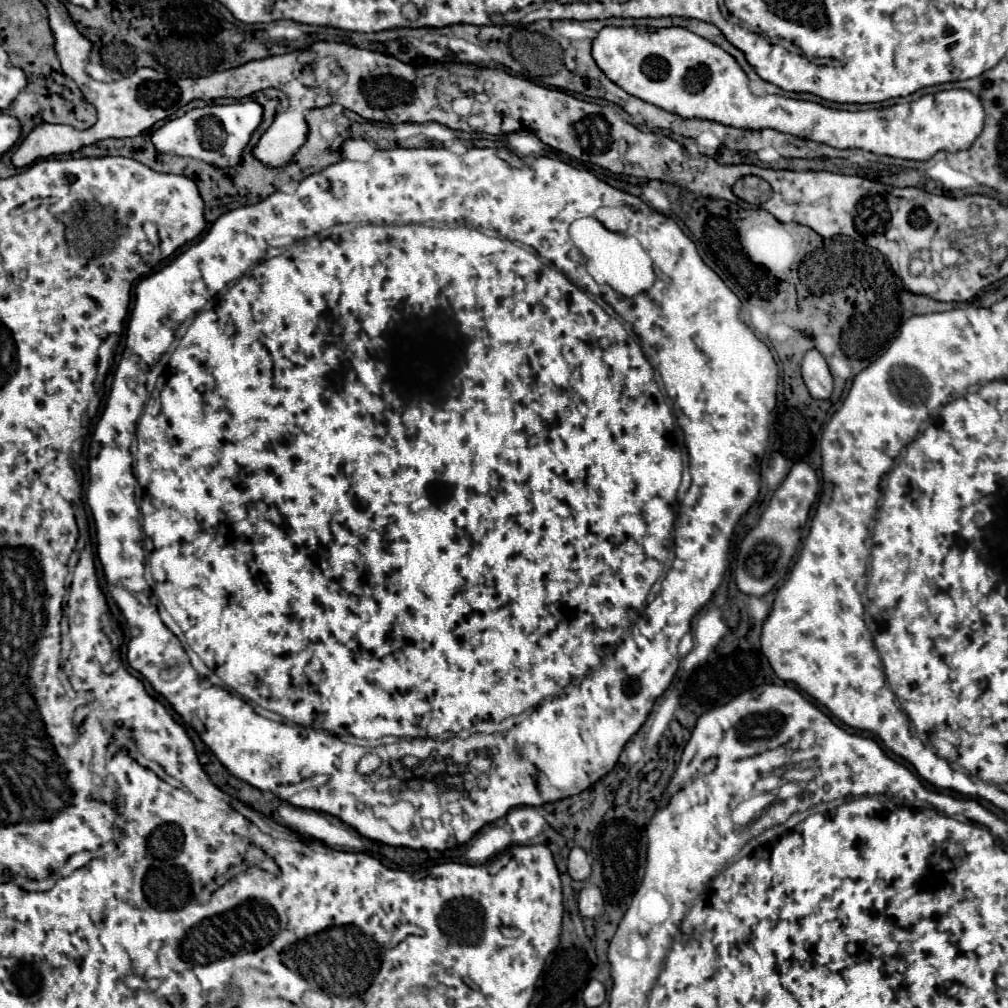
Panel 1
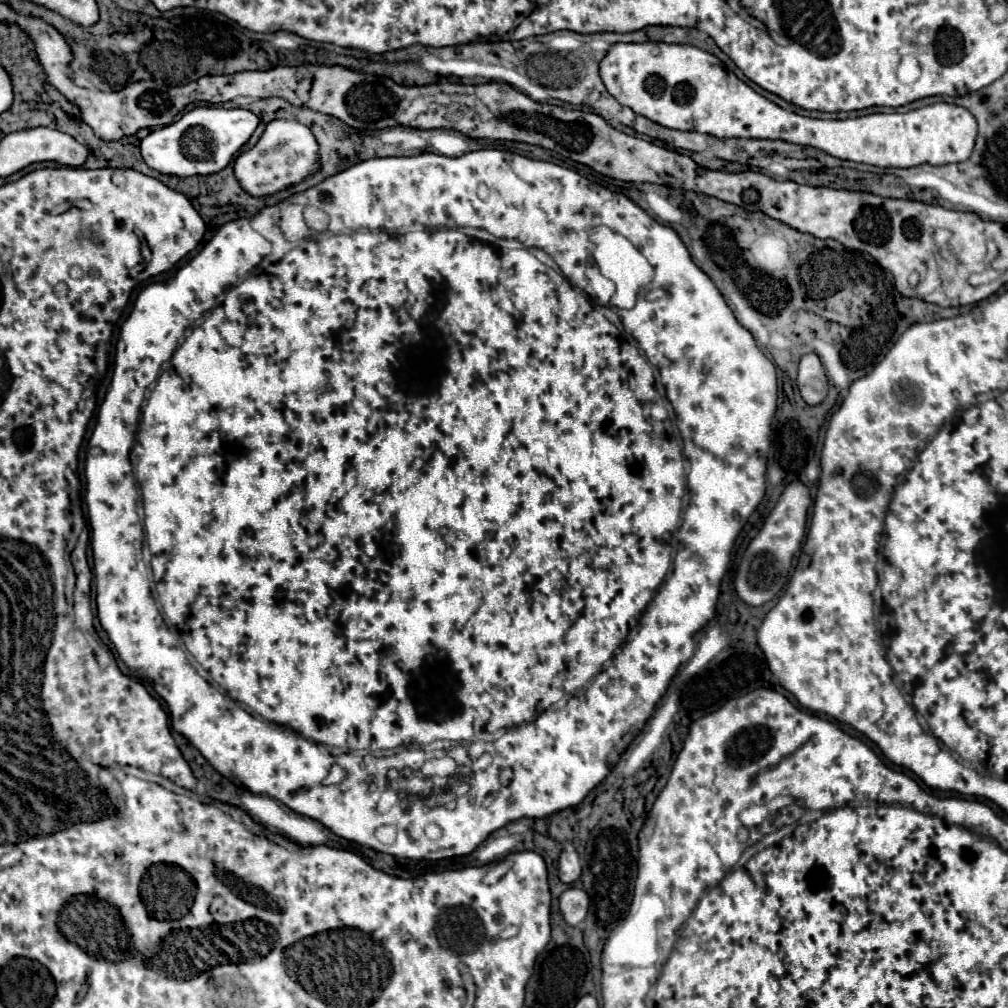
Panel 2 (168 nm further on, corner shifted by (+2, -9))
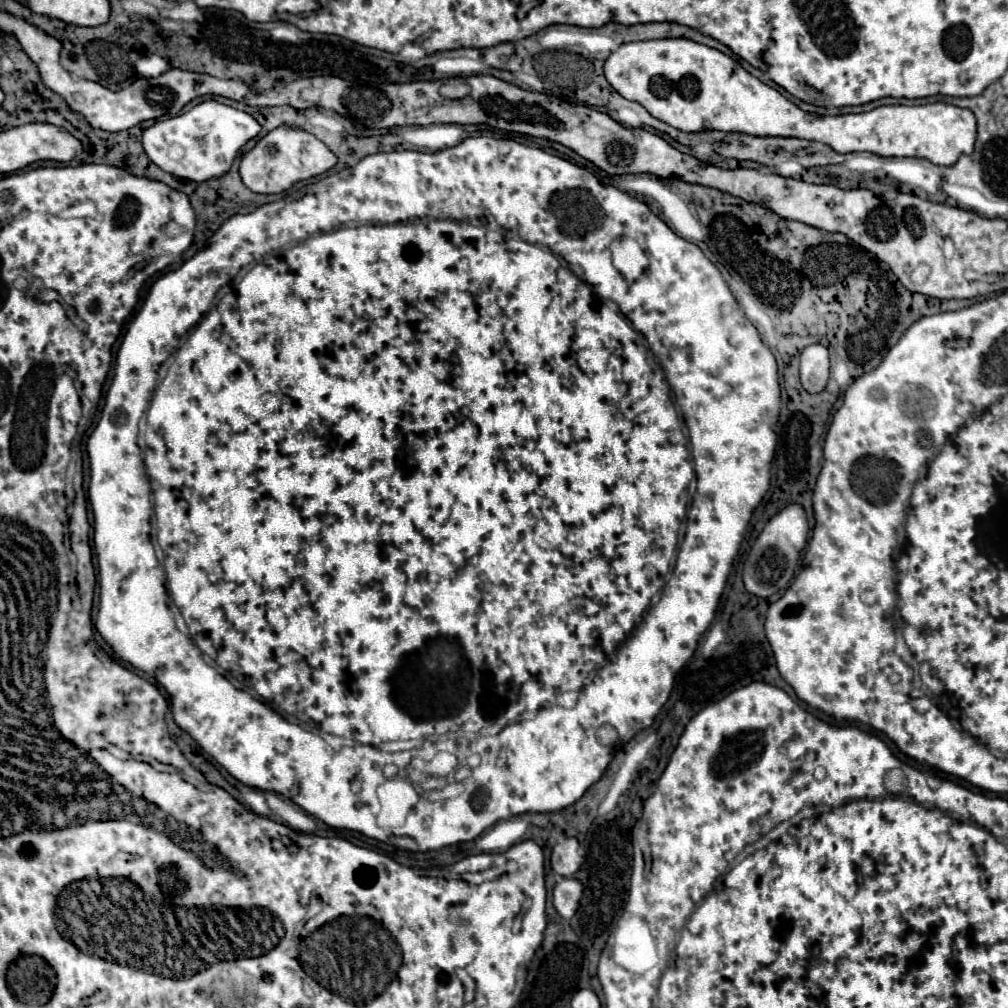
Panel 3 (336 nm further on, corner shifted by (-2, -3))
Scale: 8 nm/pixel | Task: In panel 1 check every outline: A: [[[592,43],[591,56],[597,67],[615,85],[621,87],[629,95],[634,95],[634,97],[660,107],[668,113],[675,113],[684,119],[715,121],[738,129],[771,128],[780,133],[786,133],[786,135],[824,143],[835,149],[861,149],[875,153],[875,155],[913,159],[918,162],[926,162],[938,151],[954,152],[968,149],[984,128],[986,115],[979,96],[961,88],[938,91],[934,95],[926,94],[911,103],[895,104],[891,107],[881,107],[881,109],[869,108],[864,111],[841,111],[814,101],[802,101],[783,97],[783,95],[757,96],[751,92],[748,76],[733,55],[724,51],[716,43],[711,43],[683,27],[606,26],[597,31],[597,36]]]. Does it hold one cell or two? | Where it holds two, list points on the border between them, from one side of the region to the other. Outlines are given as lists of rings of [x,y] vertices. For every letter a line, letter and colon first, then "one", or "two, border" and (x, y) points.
A: one

